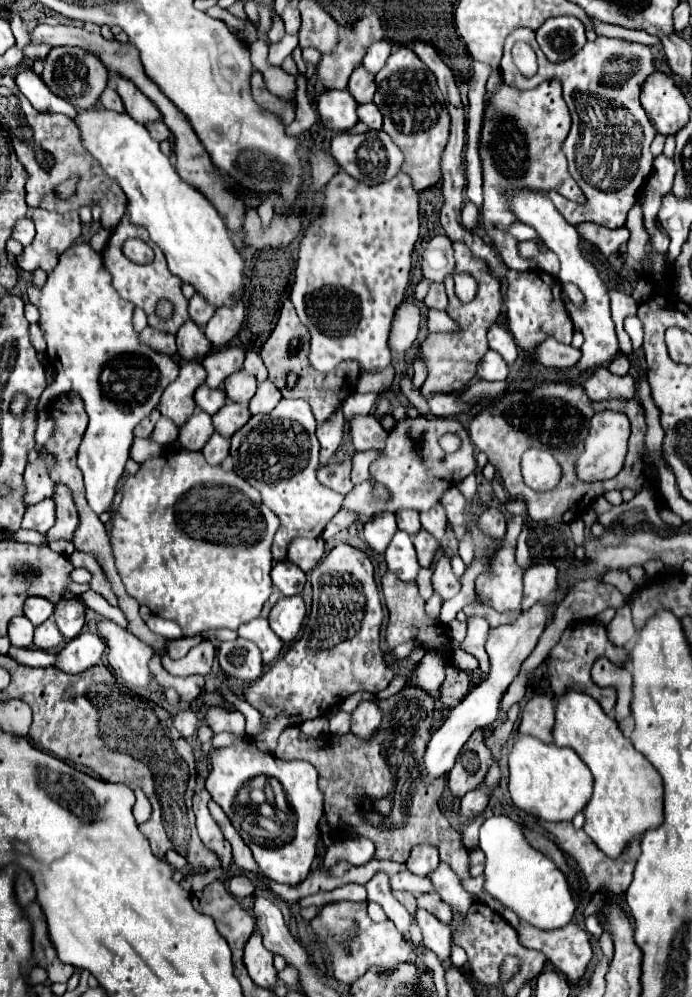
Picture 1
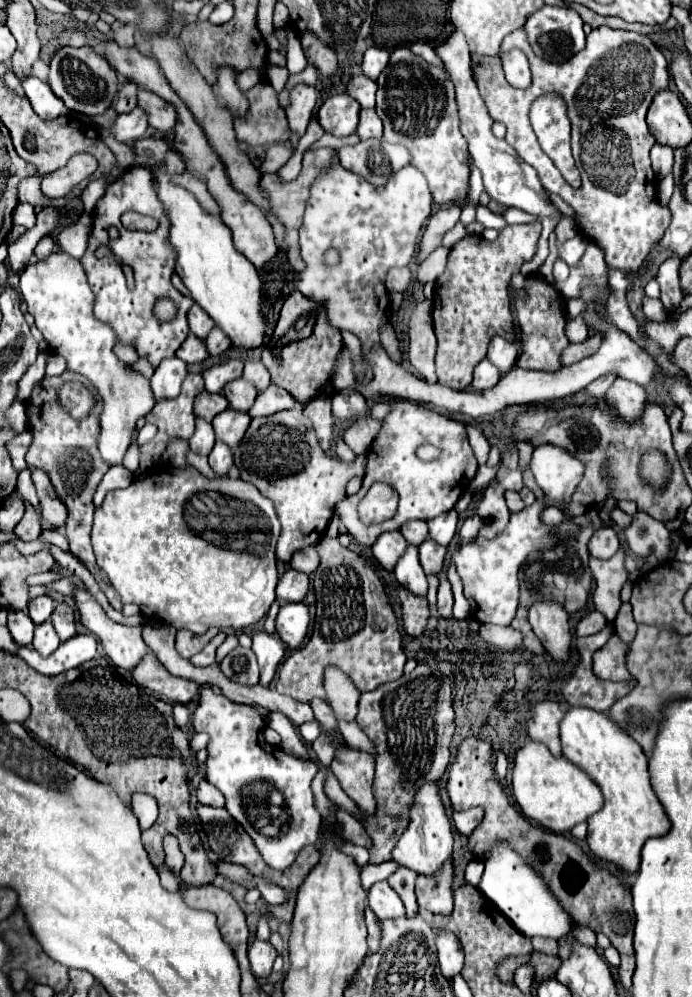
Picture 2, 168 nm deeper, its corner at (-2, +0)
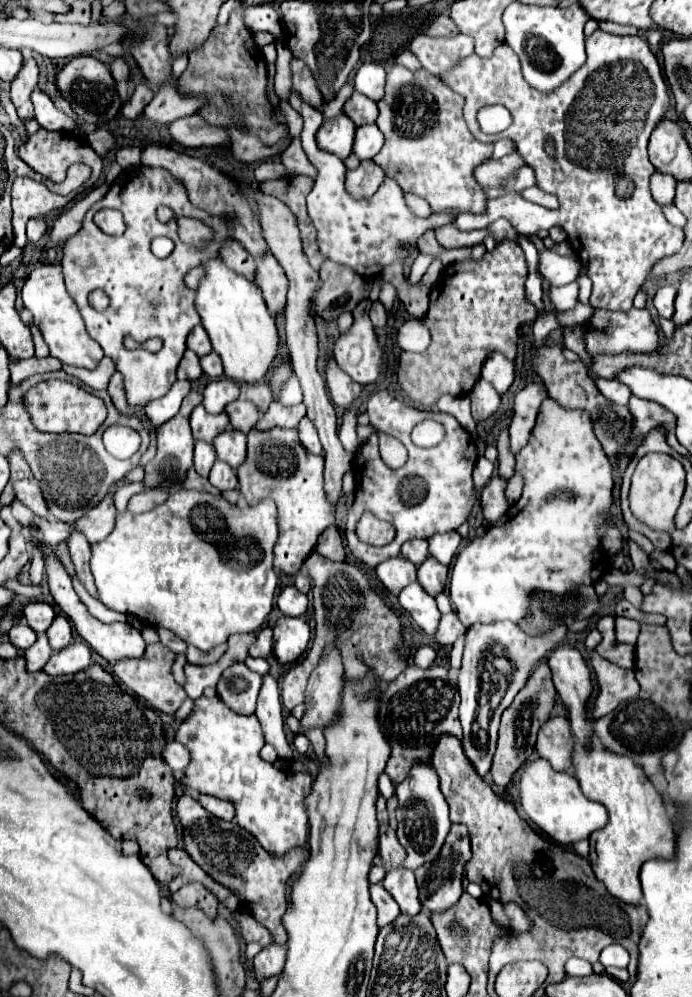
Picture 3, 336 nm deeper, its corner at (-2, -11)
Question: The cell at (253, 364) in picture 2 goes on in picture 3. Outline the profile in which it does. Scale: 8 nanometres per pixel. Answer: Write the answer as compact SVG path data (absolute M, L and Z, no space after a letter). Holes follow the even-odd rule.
M258 382L258 384L250 386L250 388L244 388L242 396L248 398L250 402L254 402L260 412L266 412L270 402L272 402L272 392L270 392L268 382Z

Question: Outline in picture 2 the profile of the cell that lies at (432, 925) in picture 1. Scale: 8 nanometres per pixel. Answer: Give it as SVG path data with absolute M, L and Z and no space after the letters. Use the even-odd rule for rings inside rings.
M434 927L434 931L436 931L436 949L438 949L440 969L446 979L452 979L456 973L462 971L462 965L464 965L462 947L458 945L458 939L454 937L454 933L448 933L446 929L438 929L438 927Z

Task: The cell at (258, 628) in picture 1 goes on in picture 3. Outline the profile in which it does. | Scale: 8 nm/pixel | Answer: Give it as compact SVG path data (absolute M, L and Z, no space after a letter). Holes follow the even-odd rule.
M264 676L264 686L258 696L256 718L260 720L266 744L272 744L276 748L280 760L292 760L296 754L294 754L292 746L288 746L286 734L284 734L280 690L278 690L278 684L272 676Z

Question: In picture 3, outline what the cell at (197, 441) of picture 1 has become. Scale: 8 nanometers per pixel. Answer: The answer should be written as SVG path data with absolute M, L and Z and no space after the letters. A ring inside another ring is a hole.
M196 442L196 448L194 448L194 468L200 476L208 476L212 464L216 460L216 452L214 452L214 446L212 444L202 444L202 442Z

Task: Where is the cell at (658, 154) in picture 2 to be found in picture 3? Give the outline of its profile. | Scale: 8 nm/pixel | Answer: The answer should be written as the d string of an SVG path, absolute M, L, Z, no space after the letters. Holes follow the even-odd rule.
M656 172L652 178L652 198L660 204L660 206L668 206L674 202L674 190L676 190L676 180L672 176L660 174Z

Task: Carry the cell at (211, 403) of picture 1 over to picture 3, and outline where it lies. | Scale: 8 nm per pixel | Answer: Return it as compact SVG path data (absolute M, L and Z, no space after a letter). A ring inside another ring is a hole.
M196 406L194 412L190 414L190 426L192 426L194 440L204 440L204 442L212 444L218 434L228 430L230 422L228 422L226 412L222 412L222 414L208 414L202 406Z

